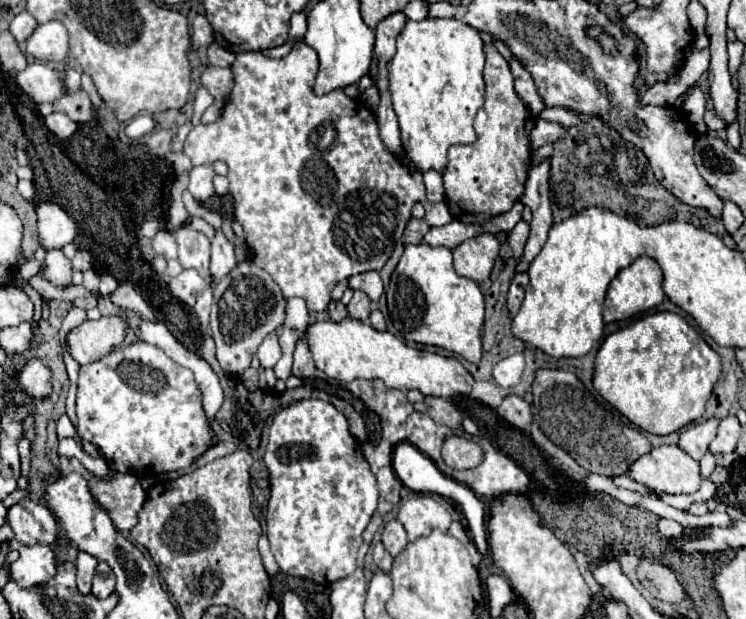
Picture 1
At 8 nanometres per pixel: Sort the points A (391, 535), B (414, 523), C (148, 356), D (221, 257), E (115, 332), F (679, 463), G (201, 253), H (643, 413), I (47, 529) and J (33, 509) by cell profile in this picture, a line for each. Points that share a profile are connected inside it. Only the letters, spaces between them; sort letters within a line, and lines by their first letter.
A
B
C
D
E
F
G
H
I J

